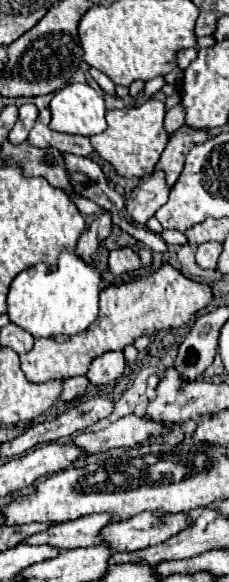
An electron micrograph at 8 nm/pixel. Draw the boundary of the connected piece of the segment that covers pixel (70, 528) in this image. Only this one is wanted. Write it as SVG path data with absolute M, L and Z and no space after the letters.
M99 514L81 516L77 520L49 526L45 532L27 536L21 544L47 544L47 546L53 546L57 550L87 548L93 544L101 544L99 530L107 524L109 524L107 516L99 516Z

